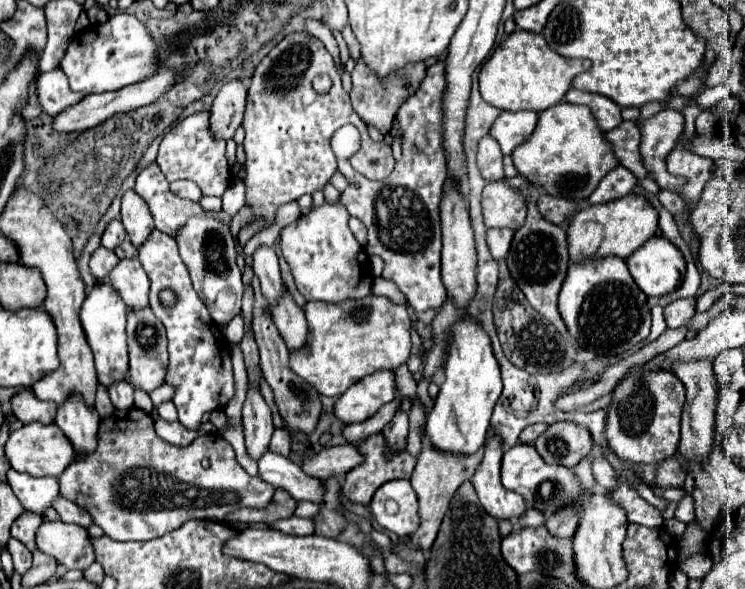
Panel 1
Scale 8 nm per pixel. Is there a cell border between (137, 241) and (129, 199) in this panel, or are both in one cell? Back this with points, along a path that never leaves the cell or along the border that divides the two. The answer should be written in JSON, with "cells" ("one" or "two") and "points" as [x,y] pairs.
{"cells":"one","points":[[138,220]]}

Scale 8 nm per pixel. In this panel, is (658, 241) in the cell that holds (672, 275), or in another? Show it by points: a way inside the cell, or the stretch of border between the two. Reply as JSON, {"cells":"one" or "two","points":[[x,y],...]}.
{"cells":"one","points":[[661,269]]}

